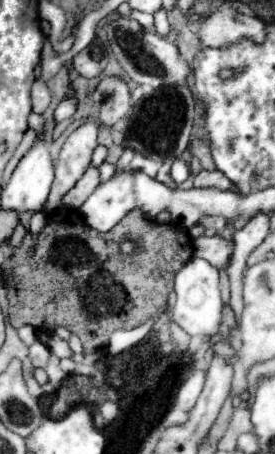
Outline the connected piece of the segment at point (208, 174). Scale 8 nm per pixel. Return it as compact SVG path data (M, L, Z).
M201 169L195 175L195 187L219 187L219 189L233 189L233 183L221 171L207 171Z

